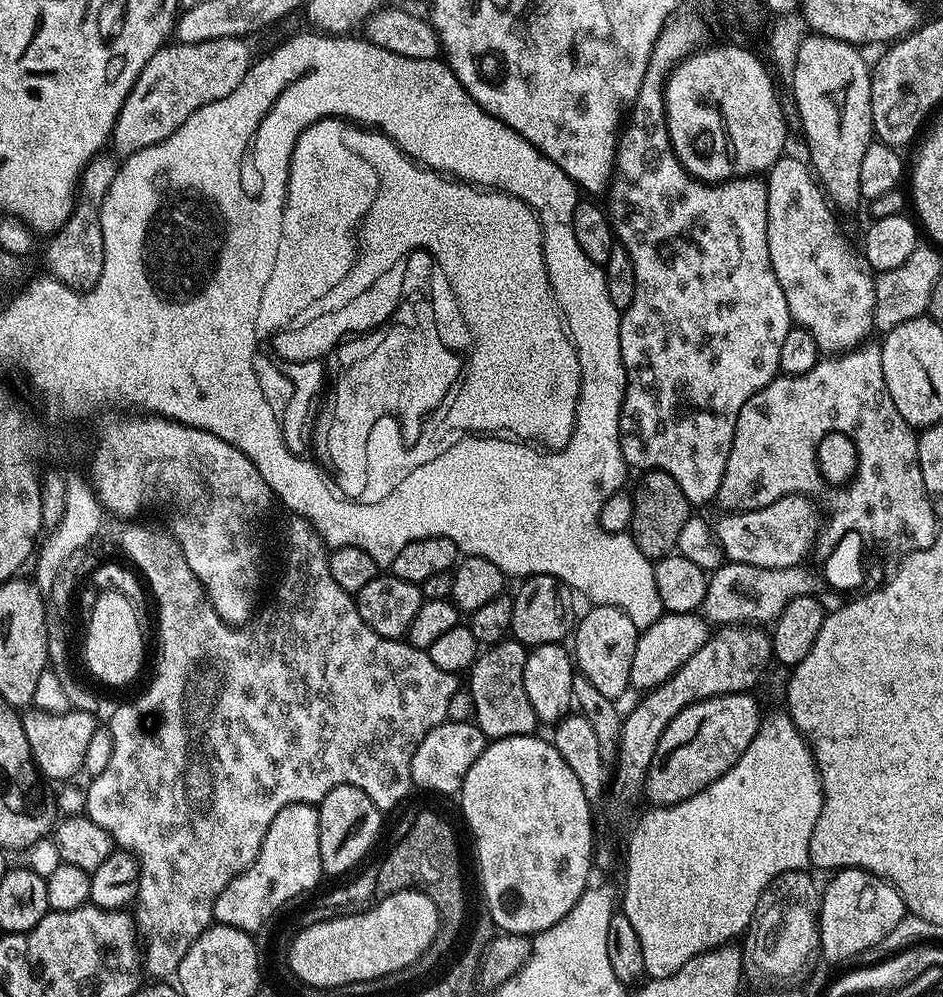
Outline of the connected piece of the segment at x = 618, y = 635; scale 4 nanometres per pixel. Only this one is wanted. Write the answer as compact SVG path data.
M598 604L589 609L585 616L583 613L579 617L574 628L574 662L599 693L615 701L630 688L630 666L634 663L634 646L638 630L621 608Z

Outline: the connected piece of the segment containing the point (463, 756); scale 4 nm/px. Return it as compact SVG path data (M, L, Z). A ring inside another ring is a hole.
M449 718L443 724L434 726L422 742L414 750L412 759L412 783L417 789L425 788L428 792L441 792L448 796L459 793L460 787L464 785L466 774L474 762L482 754L486 746L486 737L482 730L471 719L455 720Z

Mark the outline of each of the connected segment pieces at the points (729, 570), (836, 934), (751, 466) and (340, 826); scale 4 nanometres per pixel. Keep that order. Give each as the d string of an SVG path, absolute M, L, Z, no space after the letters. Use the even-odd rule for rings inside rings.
M725 562L708 577L708 589L702 605L702 615L712 626L768 626L794 598L813 595L817 590L816 580L807 572L807 567L763 568L749 564Z
M841 868L820 896L819 955L832 964L852 960L871 948L877 949L883 939L905 916L904 899L887 880L864 868Z
M861 342L851 350L825 355L814 366L814 370L806 370L806 374L801 376L777 375L766 387L758 390L758 394L751 396L738 414L734 442L726 458L726 474L722 474L718 504L724 510L752 512L755 508L765 508L778 502L778 498L783 496L818 491L822 477L816 451L818 442L822 442L822 438L831 432L852 432L851 439L856 436L853 440L856 463L864 460L864 468L892 468L896 476L904 476L904 472L908 472L908 480L916 480L918 436L906 418L898 414L894 398L890 398L890 390L886 390L879 343Z
M343 784L335 787L320 801L319 814L319 860L323 873L344 874L352 869L375 842L382 824L383 813L374 806L370 796L360 787Z

